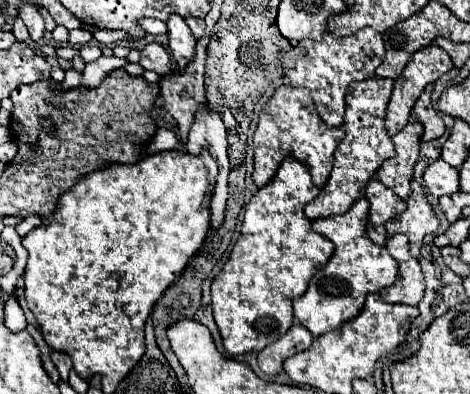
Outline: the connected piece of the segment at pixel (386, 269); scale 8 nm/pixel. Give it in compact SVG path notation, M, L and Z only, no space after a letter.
M361 199L347 213L313 221L315 231L325 235L335 245L335 251L327 261L327 265L311 279L307 293L293 301L295 317L315 337L319 337L325 331L337 329L349 319L357 317L363 309L365 297L369 293L381 291L387 285L393 285L393 281L399 275L399 265L389 255L389 251L385 247L375 245L367 237L367 219L369 219L369 201Z

